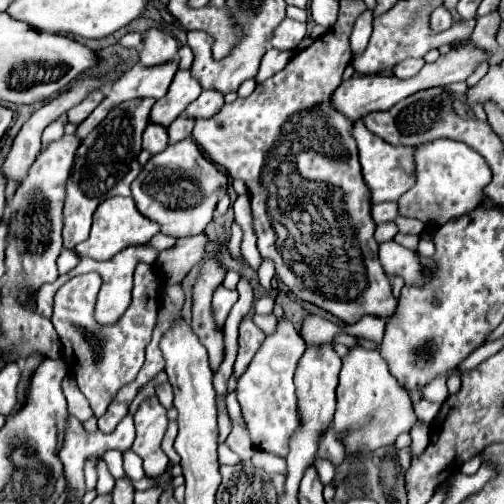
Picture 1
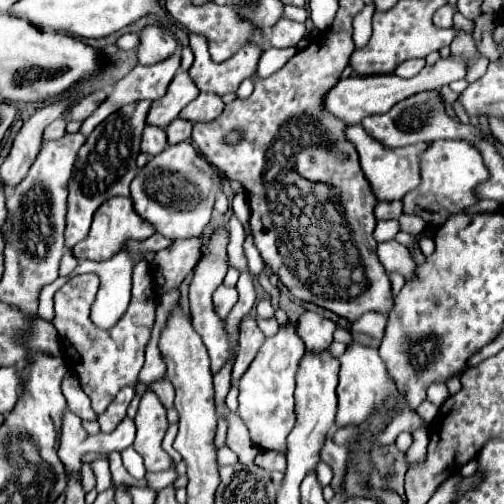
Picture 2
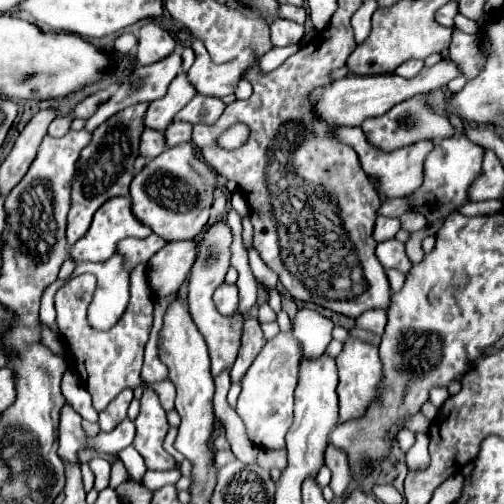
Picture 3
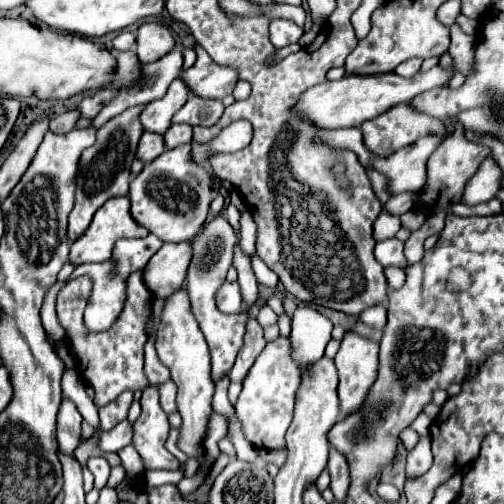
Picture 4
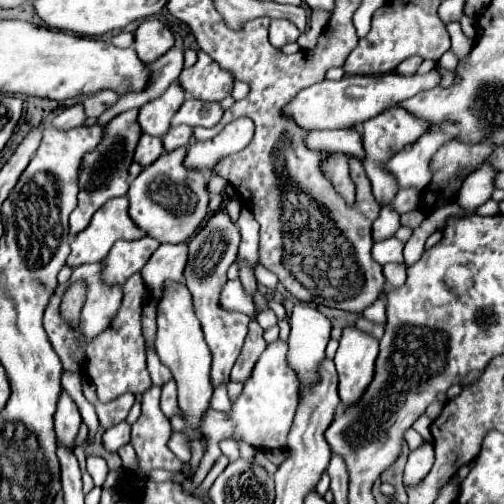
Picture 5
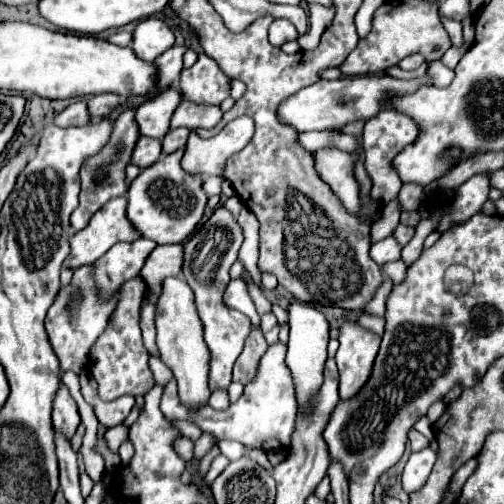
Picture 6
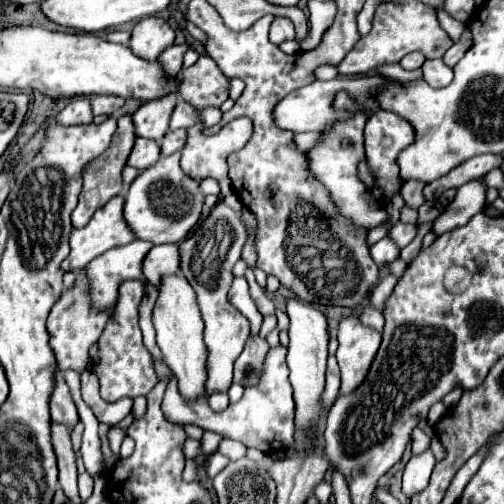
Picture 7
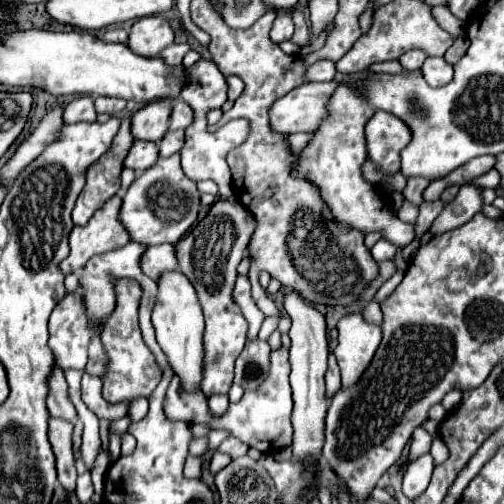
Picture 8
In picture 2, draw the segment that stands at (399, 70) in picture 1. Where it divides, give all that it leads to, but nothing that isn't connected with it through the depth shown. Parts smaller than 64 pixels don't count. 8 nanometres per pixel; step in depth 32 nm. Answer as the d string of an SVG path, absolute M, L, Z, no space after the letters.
M420 58L420 60L404 60L404 62L394 70L394 74L400 76L400 78L412 78L412 76L416 76L424 66L426 66L426 62L424 62L422 58Z

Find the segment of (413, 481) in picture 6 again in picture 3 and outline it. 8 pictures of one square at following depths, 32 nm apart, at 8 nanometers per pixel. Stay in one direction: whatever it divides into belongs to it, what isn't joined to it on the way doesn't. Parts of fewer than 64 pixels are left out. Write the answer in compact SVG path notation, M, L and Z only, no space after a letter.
M416 432L414 446L406 452L408 458L408 470L420 470L428 464L428 436Z

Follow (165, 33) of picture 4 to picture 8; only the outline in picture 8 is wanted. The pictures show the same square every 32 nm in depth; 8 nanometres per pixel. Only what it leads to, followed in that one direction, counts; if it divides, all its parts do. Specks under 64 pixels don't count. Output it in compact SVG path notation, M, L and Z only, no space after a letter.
M162 16L152 18L140 18L128 38L128 46L132 52L144 58L156 58L166 46L174 42L174 30Z

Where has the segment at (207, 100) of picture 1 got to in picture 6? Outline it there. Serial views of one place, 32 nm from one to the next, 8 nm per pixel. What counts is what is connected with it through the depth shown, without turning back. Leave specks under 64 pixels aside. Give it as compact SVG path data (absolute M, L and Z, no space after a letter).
M182 100L178 110L172 116L172 126L188 126L188 128L214 128L222 118L220 106L210 104L192 104L192 100Z

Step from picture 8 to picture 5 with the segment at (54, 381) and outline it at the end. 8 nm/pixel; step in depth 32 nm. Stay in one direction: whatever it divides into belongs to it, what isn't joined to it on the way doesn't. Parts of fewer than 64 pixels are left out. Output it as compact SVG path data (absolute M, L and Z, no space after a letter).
M60 394L60 400L58 400L58 410L56 410L56 416L54 416L54 422L56 422L56 436L58 436L58 442L64 444L64 448L74 448L76 444L76 436L78 436L78 430L80 430L80 418L74 416L74 404L72 404L72 398L68 398L68 394Z

